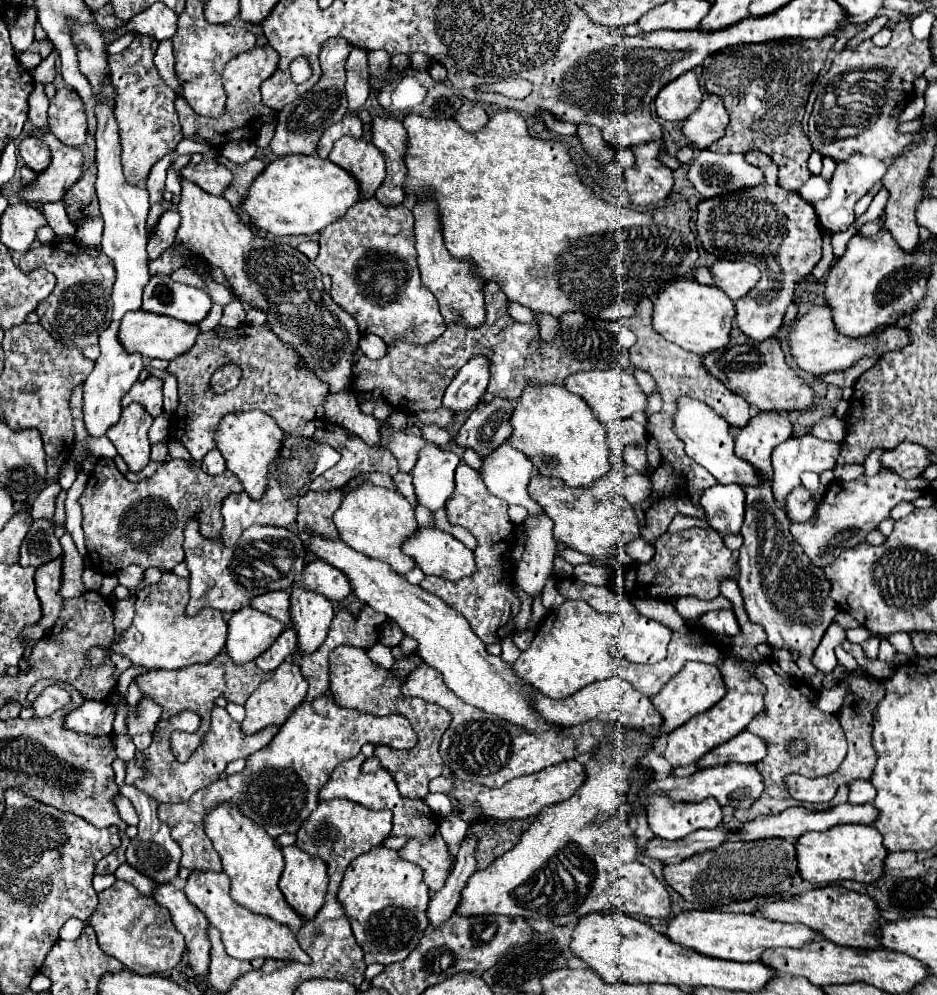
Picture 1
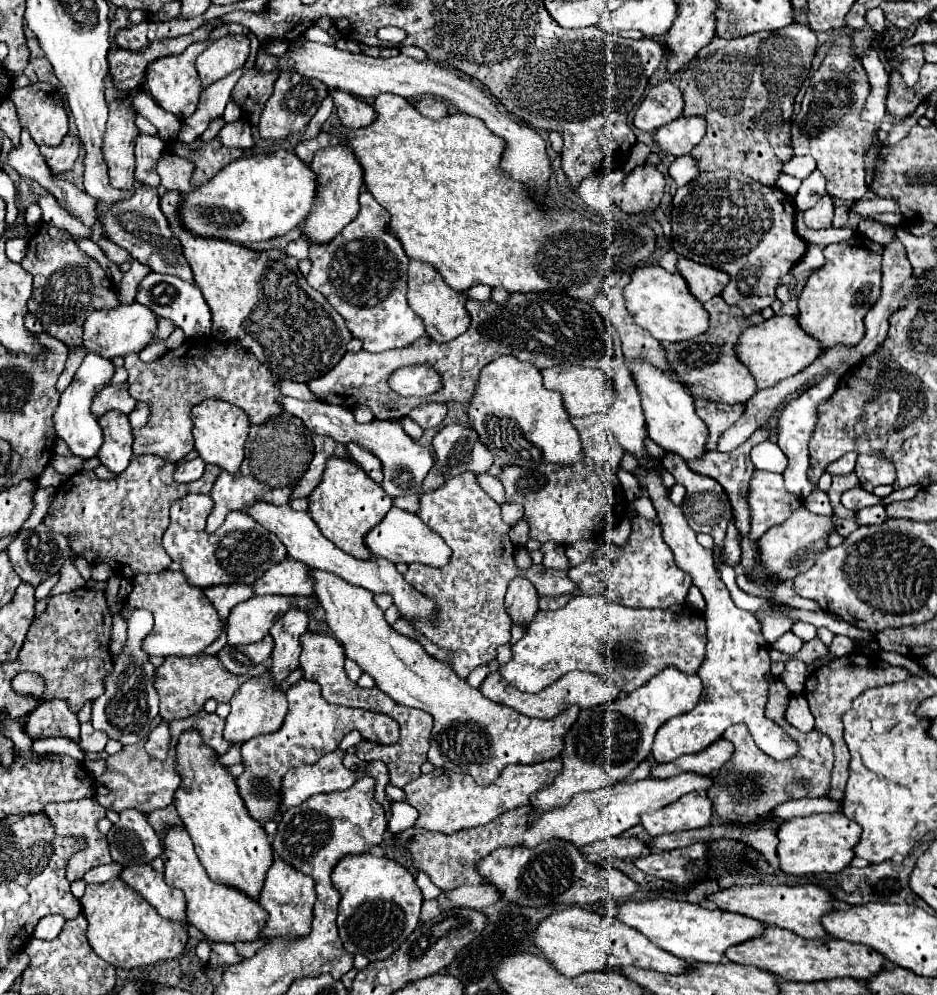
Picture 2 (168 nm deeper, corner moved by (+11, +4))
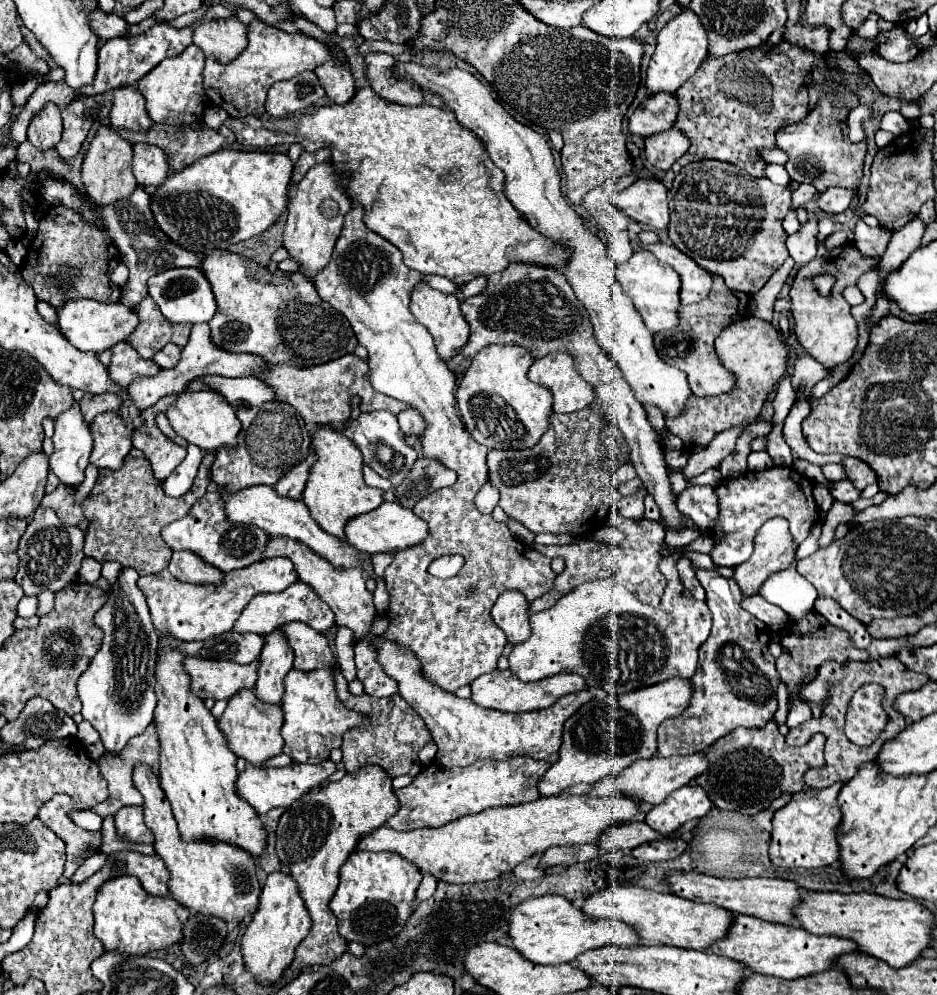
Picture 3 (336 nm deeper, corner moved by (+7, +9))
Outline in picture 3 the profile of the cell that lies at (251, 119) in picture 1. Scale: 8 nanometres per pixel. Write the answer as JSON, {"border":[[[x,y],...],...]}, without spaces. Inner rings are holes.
{"border":[[[235,16],[219,22],[201,22],[195,28],[193,44],[197,44],[205,56],[213,56],[219,64],[229,64],[247,46],[247,26]]]}

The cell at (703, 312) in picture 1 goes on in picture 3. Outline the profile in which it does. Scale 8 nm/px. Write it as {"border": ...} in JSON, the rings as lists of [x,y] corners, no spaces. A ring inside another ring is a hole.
{"border":[[[637,250],[625,264],[617,268],[617,280],[653,334],[677,328],[681,306],[681,276],[669,264],[657,260],[657,256],[647,250]]]}

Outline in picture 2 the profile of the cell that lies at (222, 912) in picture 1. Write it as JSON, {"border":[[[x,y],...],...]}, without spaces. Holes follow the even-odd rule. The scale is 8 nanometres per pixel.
{"border":[[[167,827],[163,837],[163,857],[165,857],[165,881],[171,887],[177,887],[185,893],[187,901],[187,921],[195,925],[211,943],[235,943],[235,941],[257,941],[259,931],[265,925],[267,913],[253,901],[245,897],[241,891],[229,889],[227,885],[217,885],[209,879],[205,869],[201,867],[189,833],[183,827]]]}

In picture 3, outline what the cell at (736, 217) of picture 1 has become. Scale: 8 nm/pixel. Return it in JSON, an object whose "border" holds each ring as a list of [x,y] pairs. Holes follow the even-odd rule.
{"border":[[[701,160],[699,164],[687,164],[673,180],[673,192],[697,194],[697,198],[669,198],[671,222],[669,238],[675,248],[693,258],[701,268],[721,276],[729,290],[755,294],[765,282],[777,272],[777,268],[789,258],[785,240],[787,232],[783,230],[783,218],[791,210],[791,190],[789,186],[777,186],[767,178],[747,176],[741,168],[719,162],[719,160]]]}

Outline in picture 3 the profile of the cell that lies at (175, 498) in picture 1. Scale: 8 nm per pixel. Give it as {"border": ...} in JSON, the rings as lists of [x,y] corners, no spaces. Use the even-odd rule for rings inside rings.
{"border":[[[133,450],[121,470],[99,470],[99,478],[81,502],[75,502],[75,490],[59,484],[51,494],[45,494],[41,500],[43,508],[53,508],[63,524],[77,526],[81,520],[89,520],[85,534],[85,556],[93,556],[99,562],[115,560],[123,566],[135,568],[139,576],[161,572],[169,566],[171,550],[161,538],[161,528],[173,520],[183,518],[189,508],[207,492],[211,466],[215,462],[215,454],[205,454],[203,464],[199,468],[199,476],[193,488],[181,498],[171,498],[163,492],[163,484],[155,478],[149,460],[139,450]]]}

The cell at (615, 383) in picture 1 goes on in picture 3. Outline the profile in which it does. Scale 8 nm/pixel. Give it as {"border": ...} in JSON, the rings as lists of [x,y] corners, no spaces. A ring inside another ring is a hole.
{"border":[[[557,352],[535,360],[529,378],[553,392],[553,408],[561,414],[589,408],[597,400],[595,388],[581,378],[569,354]]]}

